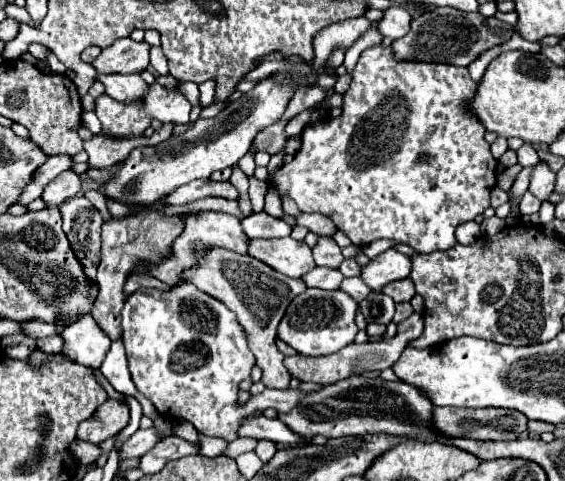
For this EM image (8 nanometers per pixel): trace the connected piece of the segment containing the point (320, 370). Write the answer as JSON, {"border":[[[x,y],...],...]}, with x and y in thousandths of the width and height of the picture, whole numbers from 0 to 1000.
{"border":[[[727,653],[713,669],[703,674],[703,694],[692,707],[671,707],[671,711],[646,711],[646,715],[618,715],[607,728],[572,740],[572,744],[550,744],[550,740],[515,740],[504,744],[504,765],[515,773],[515,786],[526,786],[529,794],[561,794],[561,798],[593,798],[607,786],[614,786],[621,773],[646,773],[646,769],[681,769],[699,757],[699,748],[710,740],[710,732],[720,723],[724,707],[738,707],[749,690],[749,657],[745,653]]]}

